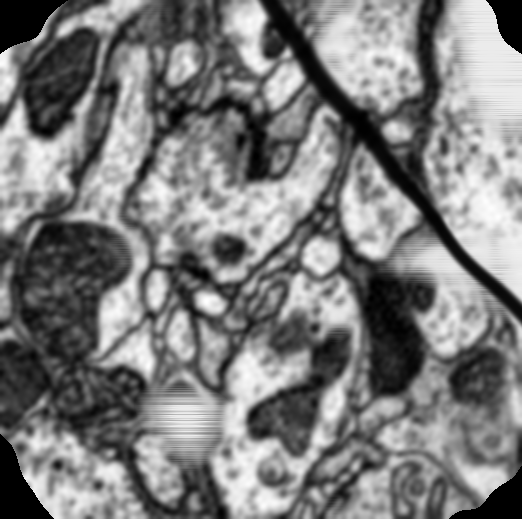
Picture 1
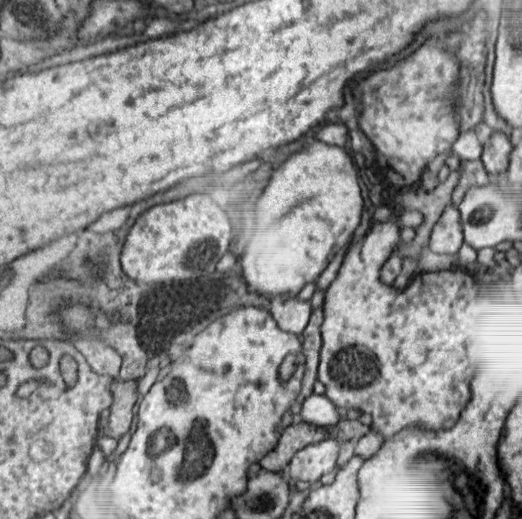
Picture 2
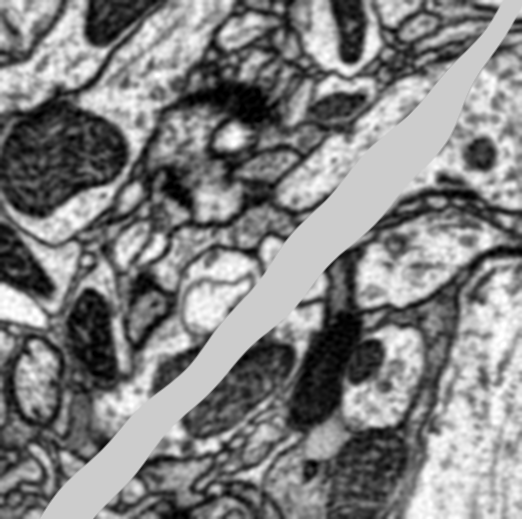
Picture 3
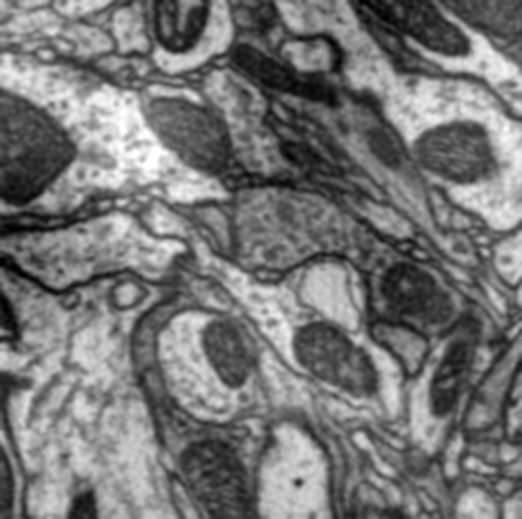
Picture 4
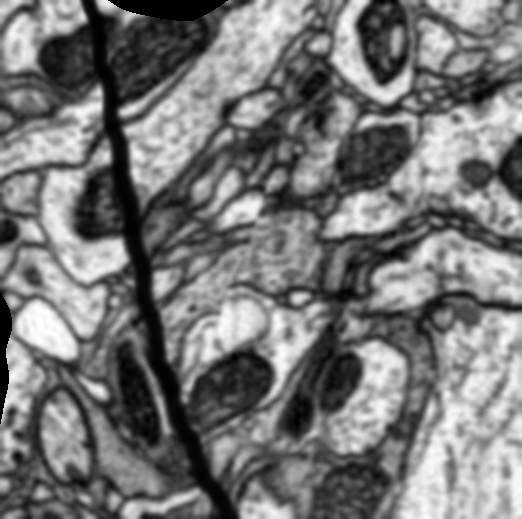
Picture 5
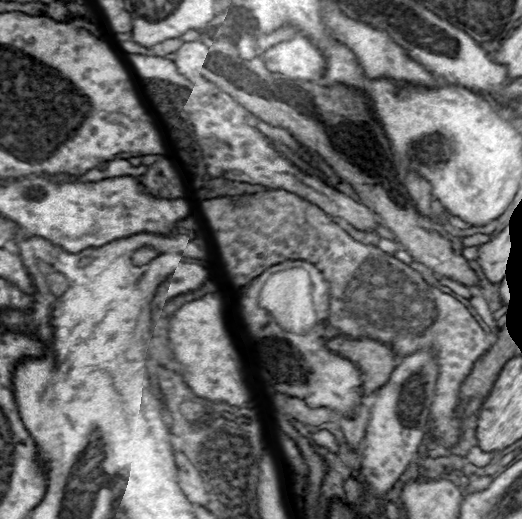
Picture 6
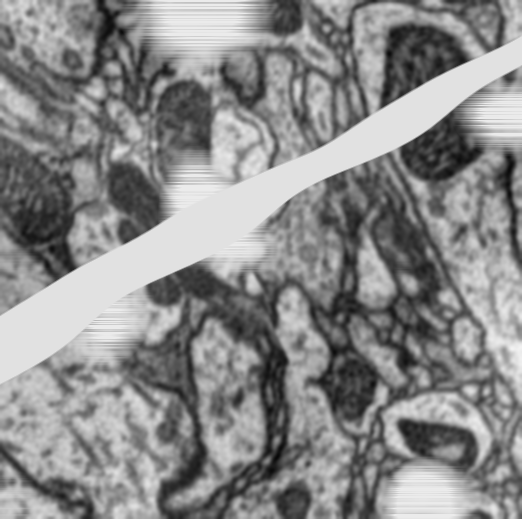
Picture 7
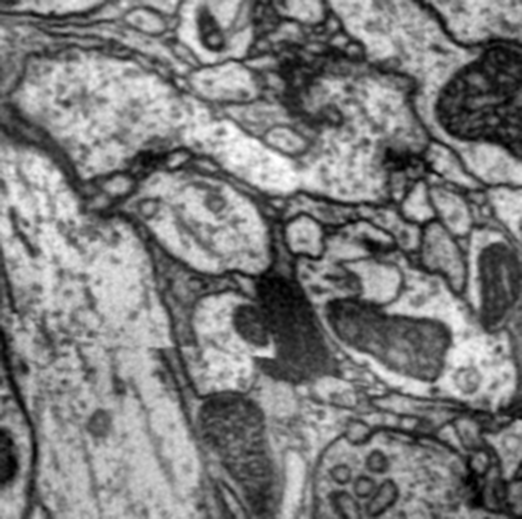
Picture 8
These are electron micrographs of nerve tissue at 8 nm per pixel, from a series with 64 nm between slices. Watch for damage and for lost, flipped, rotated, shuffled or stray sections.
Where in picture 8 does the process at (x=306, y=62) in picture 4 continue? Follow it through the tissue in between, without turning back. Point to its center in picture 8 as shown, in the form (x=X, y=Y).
(x=291, y=3)

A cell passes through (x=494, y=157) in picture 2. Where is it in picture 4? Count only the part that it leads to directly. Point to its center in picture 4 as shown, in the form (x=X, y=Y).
(x=88, y=41)

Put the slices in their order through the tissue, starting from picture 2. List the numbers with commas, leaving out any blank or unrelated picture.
2, 1, 8, 3, 7, 5, 4, 6

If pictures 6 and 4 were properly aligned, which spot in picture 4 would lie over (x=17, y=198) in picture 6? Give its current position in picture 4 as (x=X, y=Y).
(x=2, y=239)

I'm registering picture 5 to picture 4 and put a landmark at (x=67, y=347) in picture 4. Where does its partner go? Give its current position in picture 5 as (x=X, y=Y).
(x=500, y=369)

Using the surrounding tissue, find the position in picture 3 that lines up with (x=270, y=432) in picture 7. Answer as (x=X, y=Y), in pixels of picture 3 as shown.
(x=436, y=212)

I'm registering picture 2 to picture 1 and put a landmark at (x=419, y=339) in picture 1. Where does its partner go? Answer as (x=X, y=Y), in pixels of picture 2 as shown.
(x=163, y=288)

